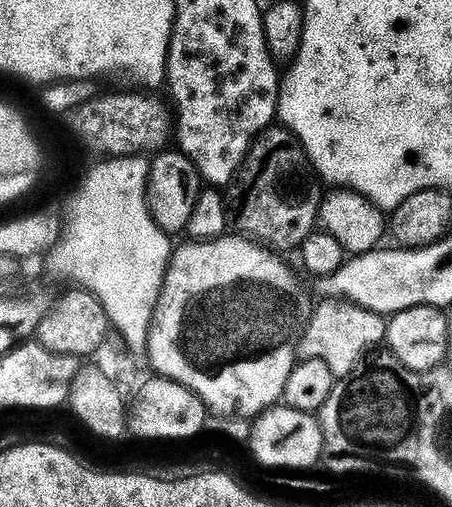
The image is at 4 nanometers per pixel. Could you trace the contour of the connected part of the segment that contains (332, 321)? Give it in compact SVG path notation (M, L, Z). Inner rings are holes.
M327 301L321 305L323 306L312 315L303 333L309 349L308 358L325 361L337 379L348 378L360 355L384 340L386 322L377 313L343 301Z

